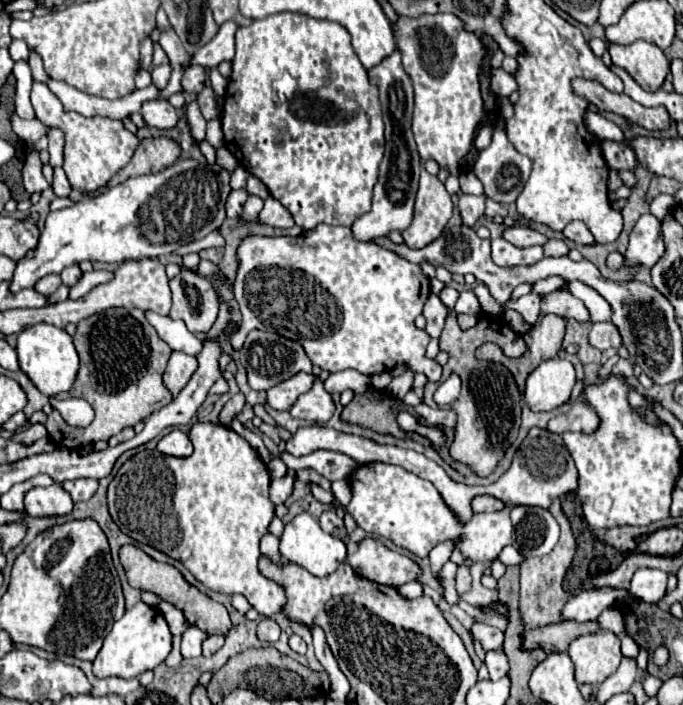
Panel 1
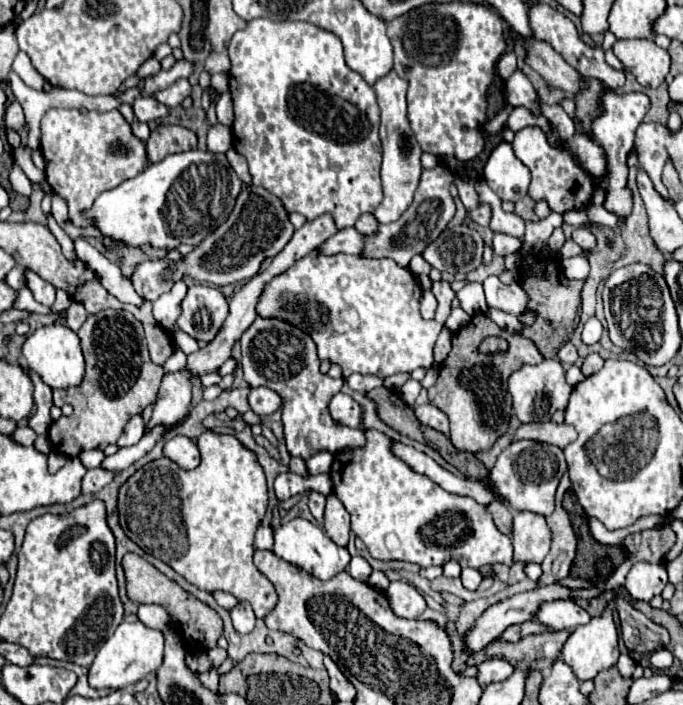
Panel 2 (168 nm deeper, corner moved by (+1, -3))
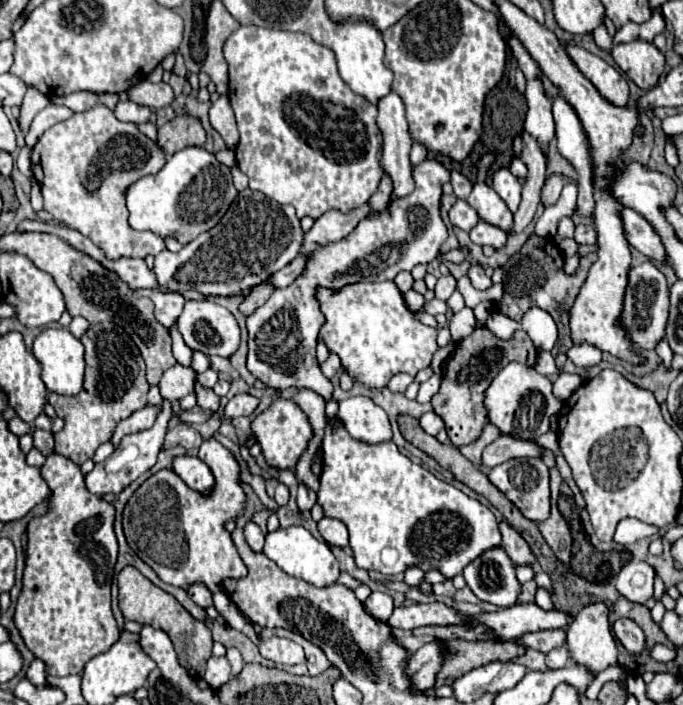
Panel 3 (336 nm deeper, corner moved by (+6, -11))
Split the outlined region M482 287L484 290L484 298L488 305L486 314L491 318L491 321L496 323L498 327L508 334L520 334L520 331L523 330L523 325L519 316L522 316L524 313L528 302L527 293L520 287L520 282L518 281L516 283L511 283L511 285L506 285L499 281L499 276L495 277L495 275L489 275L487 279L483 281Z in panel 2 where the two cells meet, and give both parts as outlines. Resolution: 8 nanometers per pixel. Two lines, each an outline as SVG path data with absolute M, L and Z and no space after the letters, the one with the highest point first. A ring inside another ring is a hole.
M489 275L483 281L482 287L488 308L501 309L507 313L522 316L528 297L520 287L519 281L506 285L499 281L499 276Z
M488 308L486 314L491 318L493 323L496 323L498 327L508 334L520 334L520 331L523 330L523 325L518 315L513 315L511 313L507 313L507 311L494 308Z

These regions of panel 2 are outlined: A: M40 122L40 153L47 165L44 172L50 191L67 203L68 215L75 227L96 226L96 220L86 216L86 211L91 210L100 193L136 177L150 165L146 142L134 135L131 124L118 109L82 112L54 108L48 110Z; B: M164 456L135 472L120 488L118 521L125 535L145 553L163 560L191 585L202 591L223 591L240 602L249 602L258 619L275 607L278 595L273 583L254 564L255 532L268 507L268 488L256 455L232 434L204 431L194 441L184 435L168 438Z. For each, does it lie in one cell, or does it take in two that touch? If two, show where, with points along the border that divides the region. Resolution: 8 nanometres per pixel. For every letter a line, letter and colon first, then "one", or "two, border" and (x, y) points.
A: one
B: two, border (195, 441), (200, 452), (200, 463), (194, 468), (182, 468), (176, 462), (164, 456)

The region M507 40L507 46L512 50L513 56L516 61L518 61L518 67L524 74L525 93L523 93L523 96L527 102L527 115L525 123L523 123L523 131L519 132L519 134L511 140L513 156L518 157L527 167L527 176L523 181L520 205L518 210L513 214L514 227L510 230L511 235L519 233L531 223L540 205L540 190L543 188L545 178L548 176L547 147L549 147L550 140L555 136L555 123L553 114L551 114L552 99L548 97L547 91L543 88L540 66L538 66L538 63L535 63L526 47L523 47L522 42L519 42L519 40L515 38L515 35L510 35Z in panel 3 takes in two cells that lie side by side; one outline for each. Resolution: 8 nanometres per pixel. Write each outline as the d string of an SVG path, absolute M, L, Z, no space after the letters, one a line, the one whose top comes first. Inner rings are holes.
M513 34L507 40L507 46L512 50L525 78L523 96L527 102L527 115L523 130L538 139L539 146L546 155L549 142L555 136L555 123L551 114L552 99L543 88L540 66L531 58L526 47Z
M523 130L511 143L513 156L518 157L527 167L527 176L523 181L520 205L513 214L514 227L511 228L510 235L519 233L533 220L540 205L540 190L548 176L547 156L543 154L538 139Z

